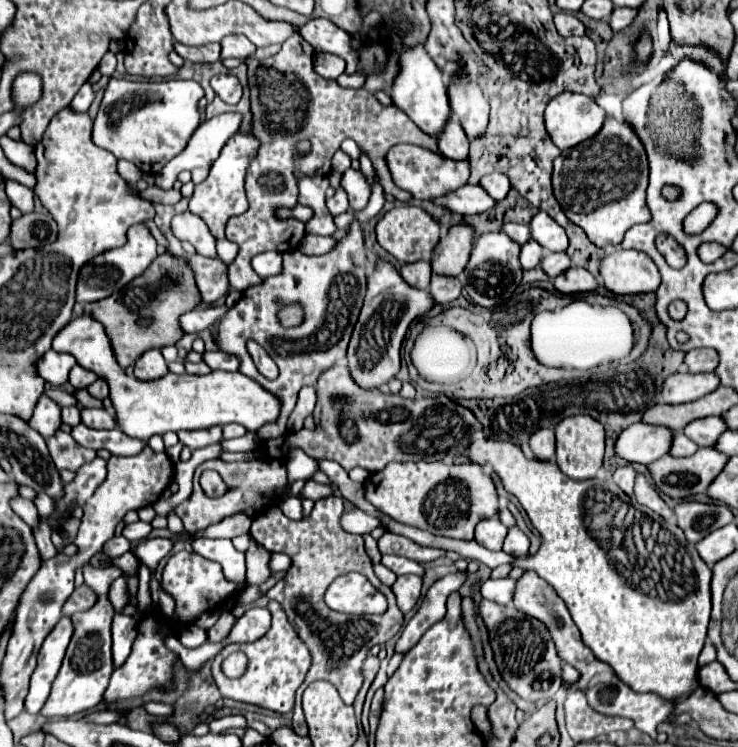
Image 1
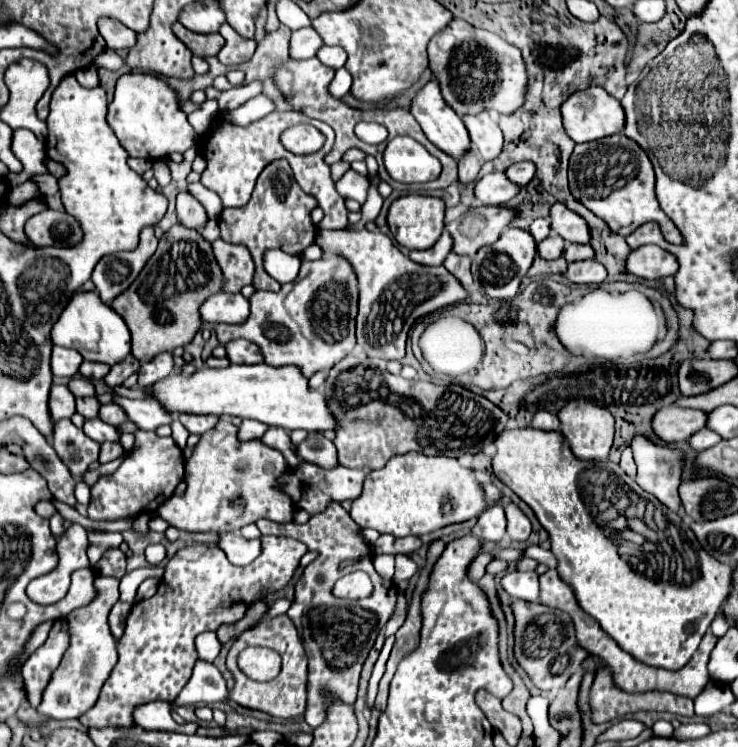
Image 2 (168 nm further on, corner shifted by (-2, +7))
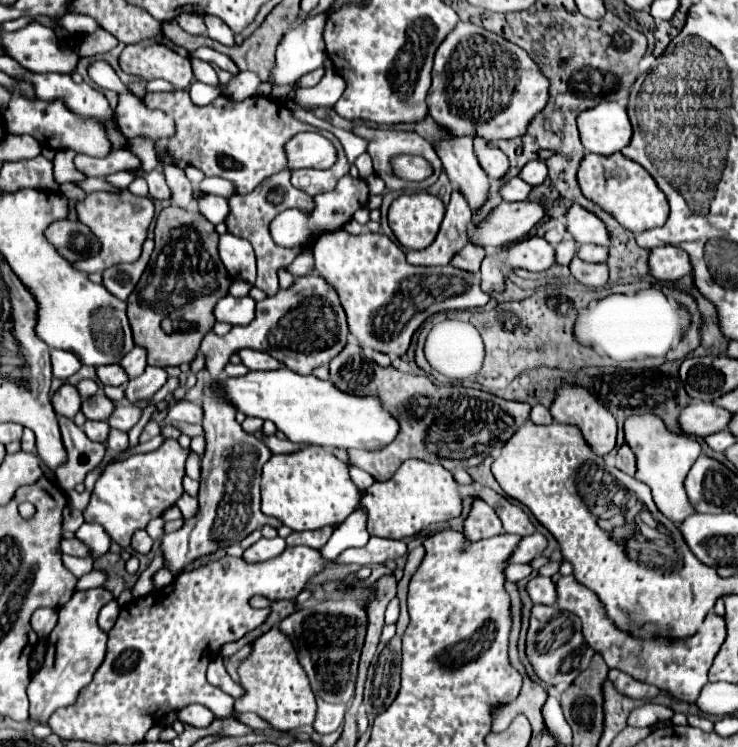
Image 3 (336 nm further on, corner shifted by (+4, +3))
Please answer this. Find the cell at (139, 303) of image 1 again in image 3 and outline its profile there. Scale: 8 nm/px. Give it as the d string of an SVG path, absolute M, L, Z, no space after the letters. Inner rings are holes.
M169 206L159 214L155 226L155 250L137 288L127 298L127 318L133 330L133 340L137 346L147 350L147 364L161 368L191 364L199 352L203 336L213 328L213 306L219 298L227 296L227 290L233 282L219 260L217 238L219 236L213 230L213 224L207 222L207 218L203 218L199 212L187 212L177 206Z

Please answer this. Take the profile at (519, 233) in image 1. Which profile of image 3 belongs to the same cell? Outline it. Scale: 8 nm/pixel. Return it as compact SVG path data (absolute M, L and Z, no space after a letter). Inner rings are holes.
M547 220L537 226L537 236L545 238L547 242L551 242L551 246L555 246L565 236L565 222L563 220Z

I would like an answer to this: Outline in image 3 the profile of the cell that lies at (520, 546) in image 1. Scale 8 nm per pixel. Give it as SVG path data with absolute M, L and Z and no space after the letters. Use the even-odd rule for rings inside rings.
M483 488L483 490L479 490L479 498L485 500L497 512L497 516L503 522L505 532L519 534L519 536L529 536L535 532L535 526L529 520L529 516L523 512L523 508L509 502L503 494L497 494L489 488Z

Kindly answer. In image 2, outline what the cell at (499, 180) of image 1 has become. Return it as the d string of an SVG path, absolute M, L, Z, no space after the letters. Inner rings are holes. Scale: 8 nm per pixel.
M517 162L513 166L509 166L505 170L505 174L509 174L509 178L513 178L513 182L517 182L519 186L527 186L533 176L535 176L535 164L533 162Z

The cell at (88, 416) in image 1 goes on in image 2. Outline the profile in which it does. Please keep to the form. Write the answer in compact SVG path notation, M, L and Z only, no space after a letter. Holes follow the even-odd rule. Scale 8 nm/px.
M105 404L101 406L101 414L99 418L111 426L119 426L123 422L127 422L127 414L119 404Z

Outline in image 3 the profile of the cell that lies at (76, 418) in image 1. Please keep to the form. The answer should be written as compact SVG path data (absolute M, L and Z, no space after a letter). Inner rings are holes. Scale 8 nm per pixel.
M97 392L95 396L87 398L81 404L81 412L85 414L87 420L107 420L113 408L115 408L115 402L111 402L103 392Z

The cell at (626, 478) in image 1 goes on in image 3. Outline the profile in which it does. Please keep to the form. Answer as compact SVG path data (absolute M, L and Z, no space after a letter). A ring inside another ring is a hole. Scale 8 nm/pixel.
M623 444L621 448L619 448L619 452L617 452L617 464L615 464L621 472L625 472L625 474L629 474L629 476L633 476L635 474L635 456L633 456L633 452L631 452L631 448L627 446L627 444Z

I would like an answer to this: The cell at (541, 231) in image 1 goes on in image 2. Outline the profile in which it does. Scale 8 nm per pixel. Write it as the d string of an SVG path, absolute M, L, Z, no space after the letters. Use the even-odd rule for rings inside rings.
M557 202L551 208L551 218L553 218L553 232L561 234L567 242L577 242L577 244L591 242L591 228L587 220L571 212L563 202Z

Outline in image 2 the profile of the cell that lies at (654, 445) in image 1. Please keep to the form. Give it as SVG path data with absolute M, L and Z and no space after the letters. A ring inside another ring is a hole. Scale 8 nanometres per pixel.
M681 406L661 408L653 418L655 434L667 444L689 440L689 436L703 430L705 424L707 424L707 412Z

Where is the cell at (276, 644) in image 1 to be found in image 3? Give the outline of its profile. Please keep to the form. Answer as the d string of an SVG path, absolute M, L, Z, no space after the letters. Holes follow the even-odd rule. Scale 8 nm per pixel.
M273 626L267 634L253 642L253 652L239 666L239 684L245 694L235 698L237 712L255 712L275 730L295 730L313 724L315 696L309 686L309 678L297 660L297 652L287 636Z

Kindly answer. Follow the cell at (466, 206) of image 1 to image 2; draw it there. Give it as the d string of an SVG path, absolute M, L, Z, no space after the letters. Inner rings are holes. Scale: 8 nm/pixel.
M503 172L487 174L475 182L475 196L481 204L507 204L519 194L521 186L511 182Z

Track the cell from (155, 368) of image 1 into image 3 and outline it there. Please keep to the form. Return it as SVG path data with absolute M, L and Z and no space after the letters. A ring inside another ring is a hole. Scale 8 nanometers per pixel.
M147 366L147 370L139 378L129 380L125 396L127 396L129 402L137 402L141 398L149 398L165 384L165 380L167 380L167 372L163 368Z

